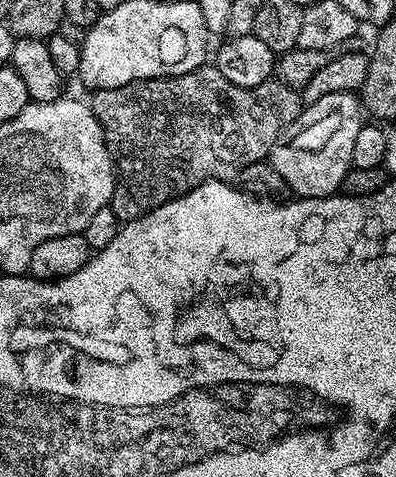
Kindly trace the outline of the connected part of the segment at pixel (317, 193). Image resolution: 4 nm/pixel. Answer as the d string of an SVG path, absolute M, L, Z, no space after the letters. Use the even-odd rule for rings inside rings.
M354 93L321 96L321 100L300 109L297 120L293 120L293 124L285 127L283 135L275 141L275 146L270 152L270 164L273 168L277 168L281 180L289 184L292 195L301 198L328 198L342 187L345 176L351 171L353 143L355 143L357 132L364 124L365 118L361 113L361 102Z

